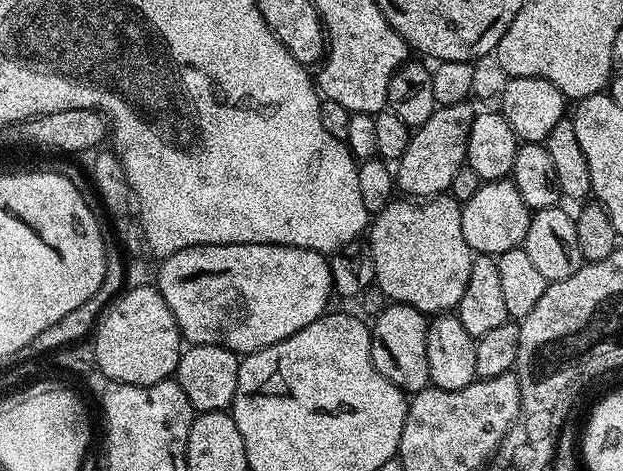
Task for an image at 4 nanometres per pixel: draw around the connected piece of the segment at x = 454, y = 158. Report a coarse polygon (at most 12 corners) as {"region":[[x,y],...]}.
{"region":[[437,106],[412,131],[395,186],[443,196],[466,165],[477,108]]}

